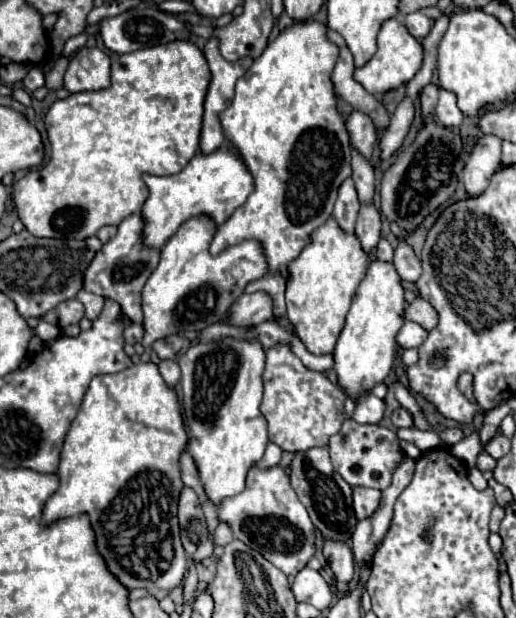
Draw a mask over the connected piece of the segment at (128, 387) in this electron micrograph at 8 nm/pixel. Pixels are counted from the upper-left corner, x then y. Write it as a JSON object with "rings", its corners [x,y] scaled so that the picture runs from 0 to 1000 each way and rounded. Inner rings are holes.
{"rings":[[[264,587],[233,604],[182,610],[128,701],[109,765],[116,772],[116,788],[81,824],[81,850],[89,853],[105,843],[167,830],[186,866],[186,888],[205,911],[205,921],[244,953],[326,956],[349,947],[360,927],[360,892],[349,879],[341,817],[357,788],[345,739],[360,727],[360,714],[364,707],[341,633],[322,626],[298,587]]]}

